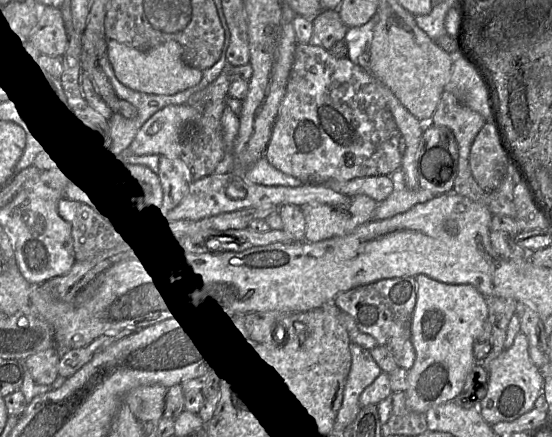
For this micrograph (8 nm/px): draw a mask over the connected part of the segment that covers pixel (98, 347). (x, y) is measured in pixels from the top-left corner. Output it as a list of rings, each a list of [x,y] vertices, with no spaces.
[[[126,329],[116,334],[103,335],[85,347],[62,351],[58,364],[58,375],[70,378],[97,355],[133,332],[134,330]]]

